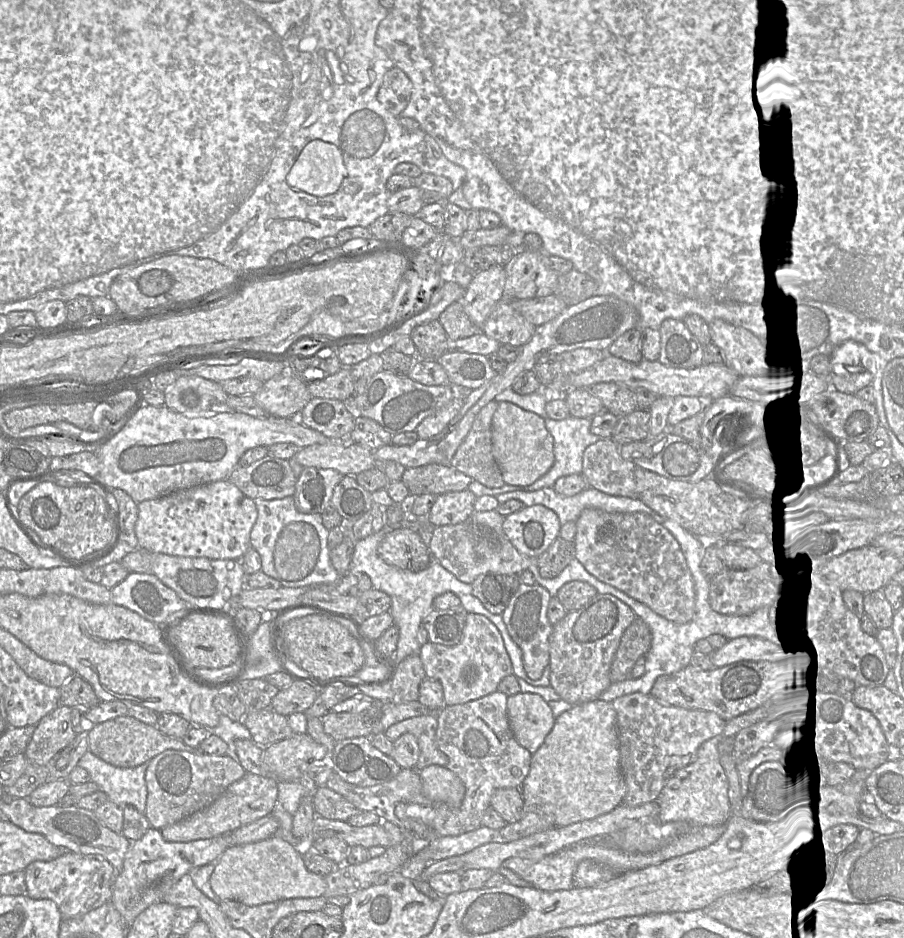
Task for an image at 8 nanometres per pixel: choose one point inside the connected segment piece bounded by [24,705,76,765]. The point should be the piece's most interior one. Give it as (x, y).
(54, 732)

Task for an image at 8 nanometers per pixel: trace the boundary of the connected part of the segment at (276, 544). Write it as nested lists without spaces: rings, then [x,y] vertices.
[[[294,497],[282,499],[253,499],[258,516],[250,533],[251,547],[261,557],[261,571],[276,579],[283,587],[304,587],[334,584],[339,579],[339,573],[331,563],[328,546],[329,530],[322,523],[321,514],[304,514],[296,509]]]

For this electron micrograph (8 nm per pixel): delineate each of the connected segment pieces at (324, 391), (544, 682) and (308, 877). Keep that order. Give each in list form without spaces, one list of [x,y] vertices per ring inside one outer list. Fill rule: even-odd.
[[[347,367],[323,380],[308,384],[311,397],[346,401],[352,394],[355,380]]]
[[[405,513],[402,521],[391,527],[385,525],[378,532],[360,539],[355,542],[354,552],[351,563],[349,565],[348,573],[366,574],[369,576],[372,582],[372,587],[376,590],[380,590],[388,594],[391,598],[390,613],[393,617],[394,625],[399,629],[399,638],[397,642],[396,651],[391,658],[392,661],[387,665],[390,671],[393,670],[403,659],[410,655],[420,656],[420,644],[417,642],[417,632],[422,624],[423,618],[433,609],[434,599],[442,593],[452,592],[461,601],[461,605],[465,608],[468,613],[480,614],[488,618],[499,630],[501,637],[504,642],[504,646],[510,657],[513,674],[517,678],[522,678],[527,683],[533,686],[547,687],[550,685],[550,668],[549,664],[543,671],[542,676],[539,679],[531,679],[523,666],[522,651],[519,646],[511,638],[507,627],[503,621],[501,615],[492,614],[488,611],[478,598],[472,594],[471,584],[461,582],[451,572],[446,570],[438,561],[433,560],[431,564],[422,571],[413,572],[410,570],[403,570],[401,568],[388,565],[378,555],[377,548],[381,540],[386,536],[387,533],[394,529],[409,528],[417,531],[424,526],[432,526],[427,522],[426,517],[419,517],[413,513]]]
[[[275,835],[255,843],[229,846],[217,860],[209,882],[220,901],[234,900],[247,906],[292,898],[320,897],[327,888],[324,877],[306,869],[301,847]]]

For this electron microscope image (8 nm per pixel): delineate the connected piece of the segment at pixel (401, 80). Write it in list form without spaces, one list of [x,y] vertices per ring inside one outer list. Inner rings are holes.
[[[393,66],[384,75],[377,100],[393,116],[400,116],[410,101],[412,83],[398,67]]]

